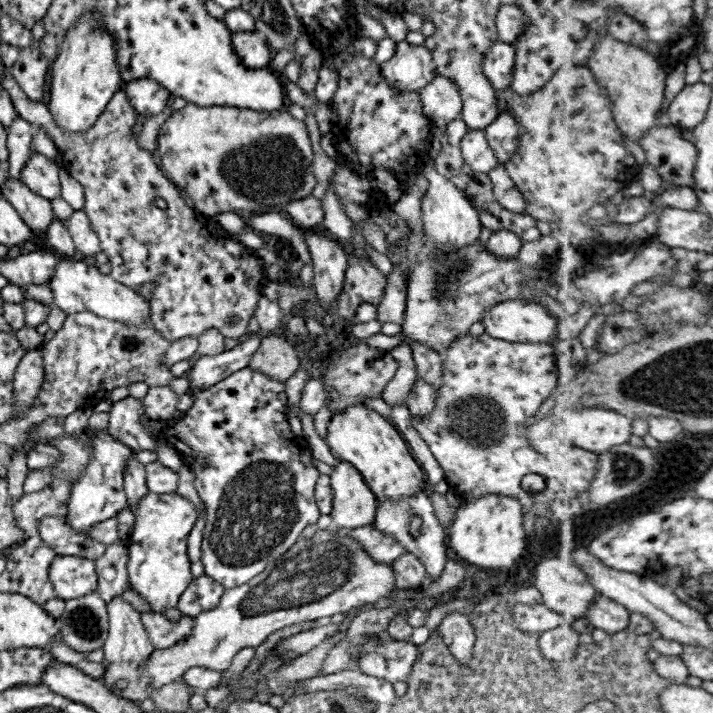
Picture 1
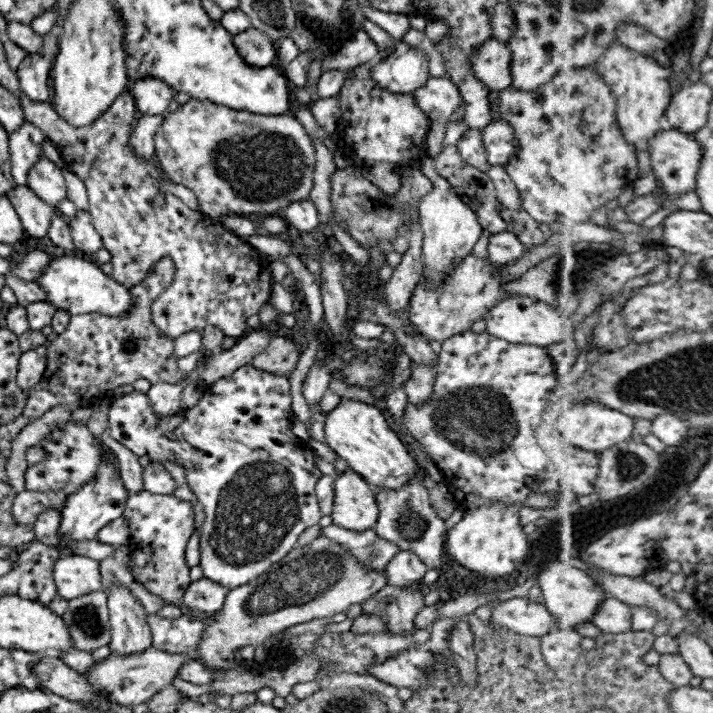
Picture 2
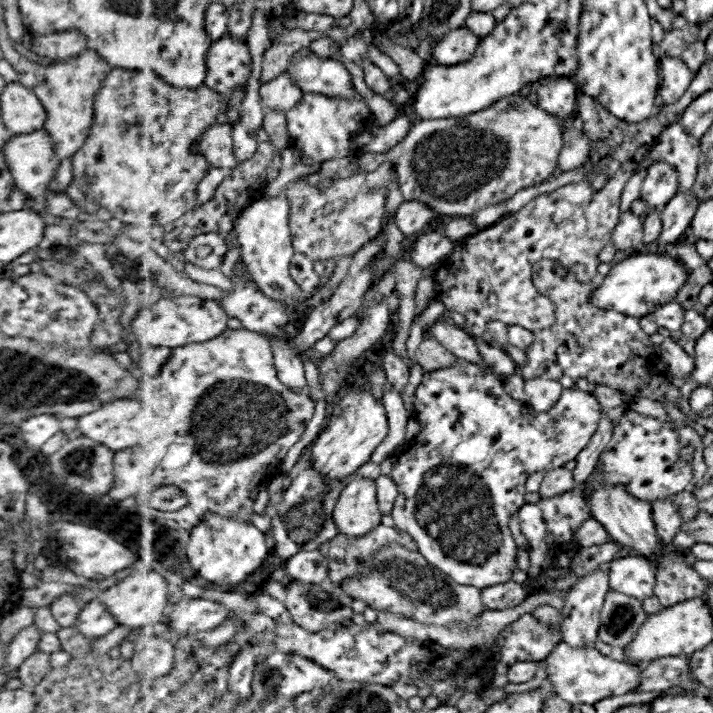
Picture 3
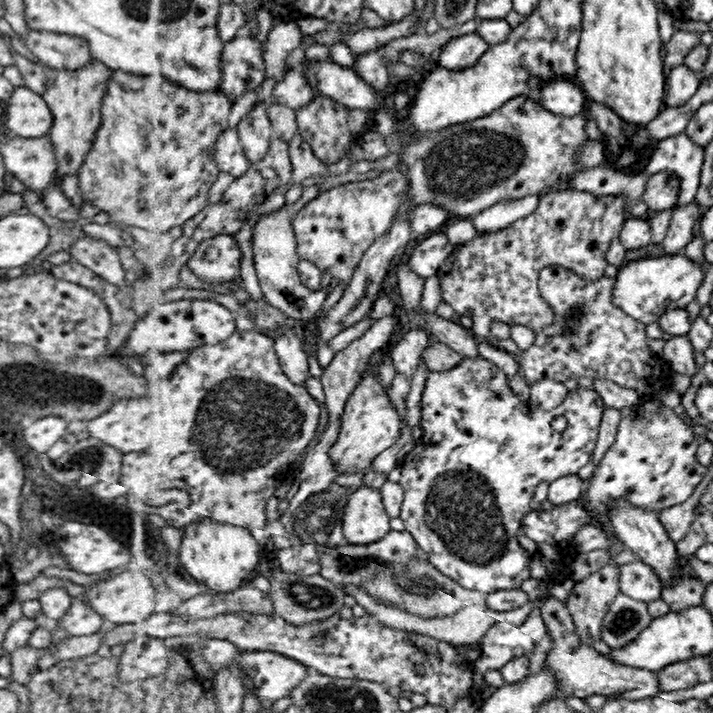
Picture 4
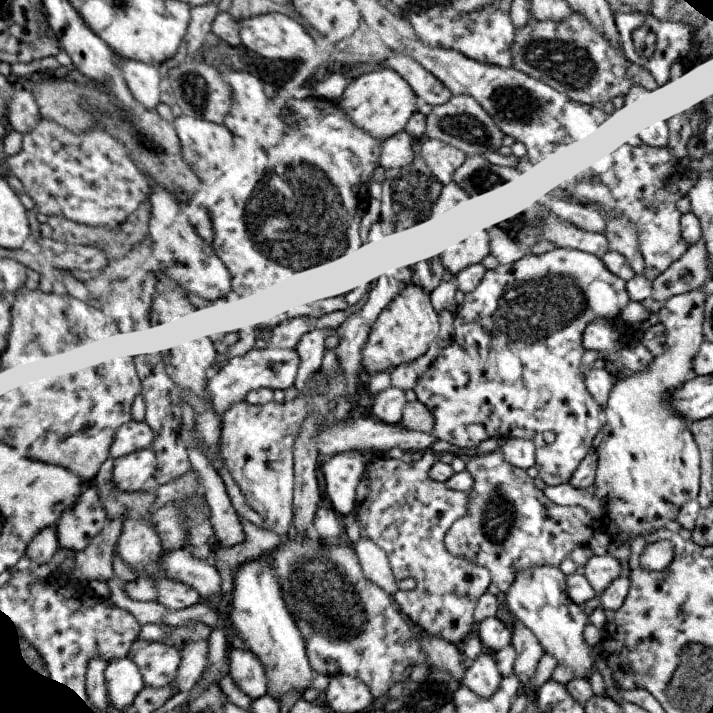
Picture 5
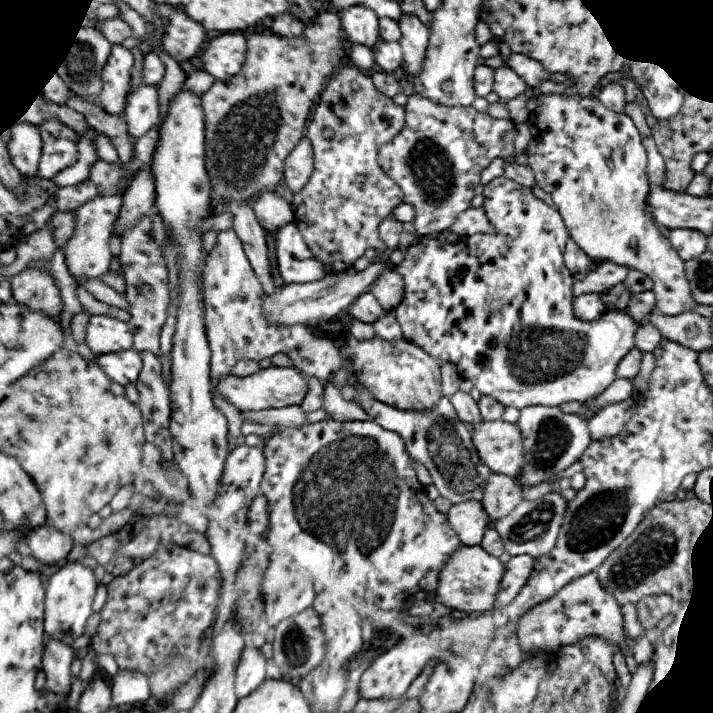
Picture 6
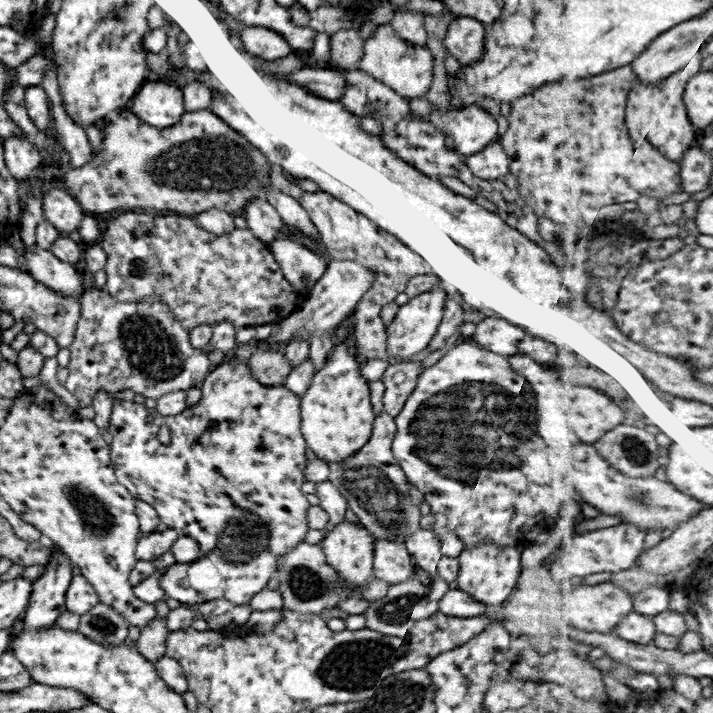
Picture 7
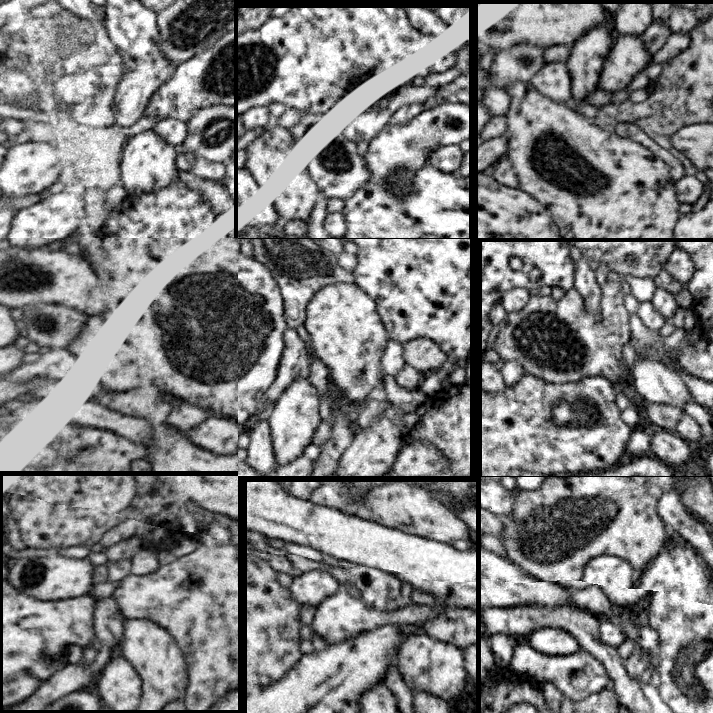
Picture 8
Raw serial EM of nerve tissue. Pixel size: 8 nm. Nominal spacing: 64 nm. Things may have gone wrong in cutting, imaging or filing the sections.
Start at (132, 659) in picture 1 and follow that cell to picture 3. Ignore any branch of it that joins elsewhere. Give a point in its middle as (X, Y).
(580, 628)

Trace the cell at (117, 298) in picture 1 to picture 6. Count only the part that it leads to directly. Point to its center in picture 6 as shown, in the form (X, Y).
(447, 77)

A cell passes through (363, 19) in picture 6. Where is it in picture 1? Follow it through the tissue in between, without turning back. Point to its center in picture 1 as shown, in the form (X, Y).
(41, 175)

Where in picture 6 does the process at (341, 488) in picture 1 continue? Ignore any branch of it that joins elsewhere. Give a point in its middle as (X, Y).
(500, 445)

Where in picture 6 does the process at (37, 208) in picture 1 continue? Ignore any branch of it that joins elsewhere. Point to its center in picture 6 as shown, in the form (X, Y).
(415, 35)

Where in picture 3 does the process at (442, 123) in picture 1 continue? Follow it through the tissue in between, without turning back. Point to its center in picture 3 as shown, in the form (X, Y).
(280, 94)

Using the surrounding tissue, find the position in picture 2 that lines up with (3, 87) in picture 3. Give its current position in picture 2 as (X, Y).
(709, 87)

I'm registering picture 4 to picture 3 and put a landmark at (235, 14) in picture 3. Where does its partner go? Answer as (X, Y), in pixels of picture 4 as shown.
(244, 18)

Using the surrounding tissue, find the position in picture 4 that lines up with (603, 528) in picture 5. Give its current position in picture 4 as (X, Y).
(654, 386)

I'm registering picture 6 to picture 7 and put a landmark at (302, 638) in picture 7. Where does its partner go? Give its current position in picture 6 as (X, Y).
(606, 457)

